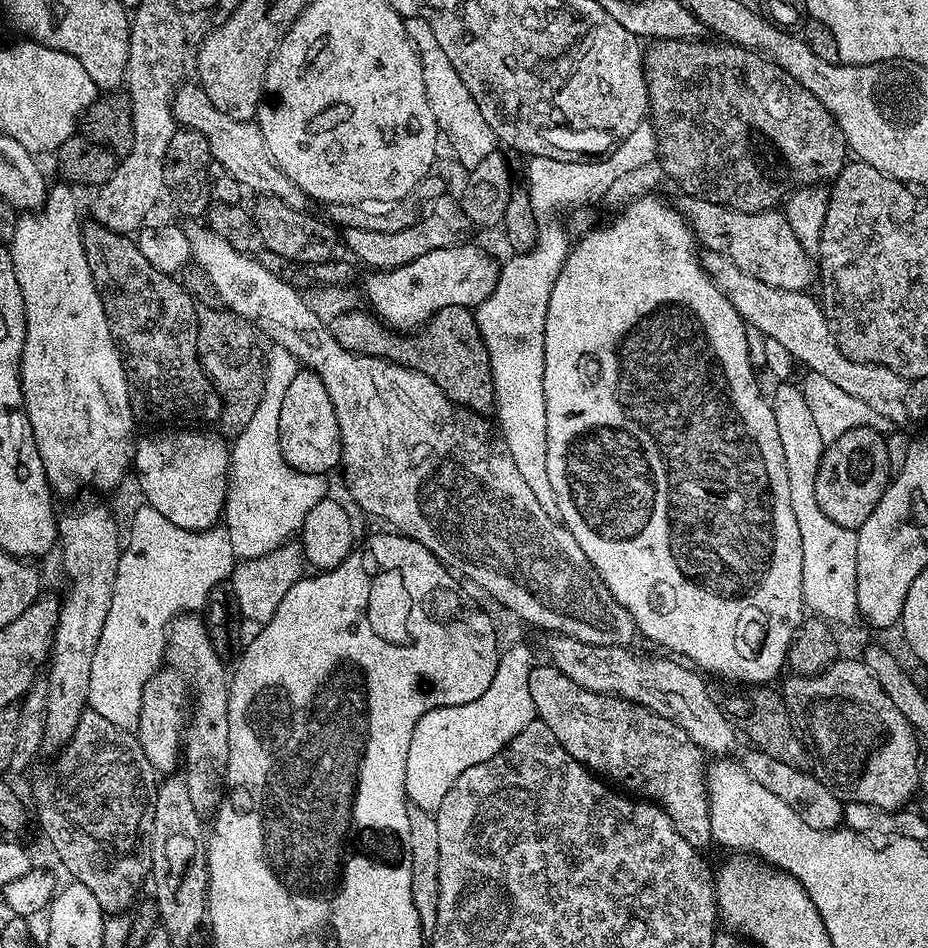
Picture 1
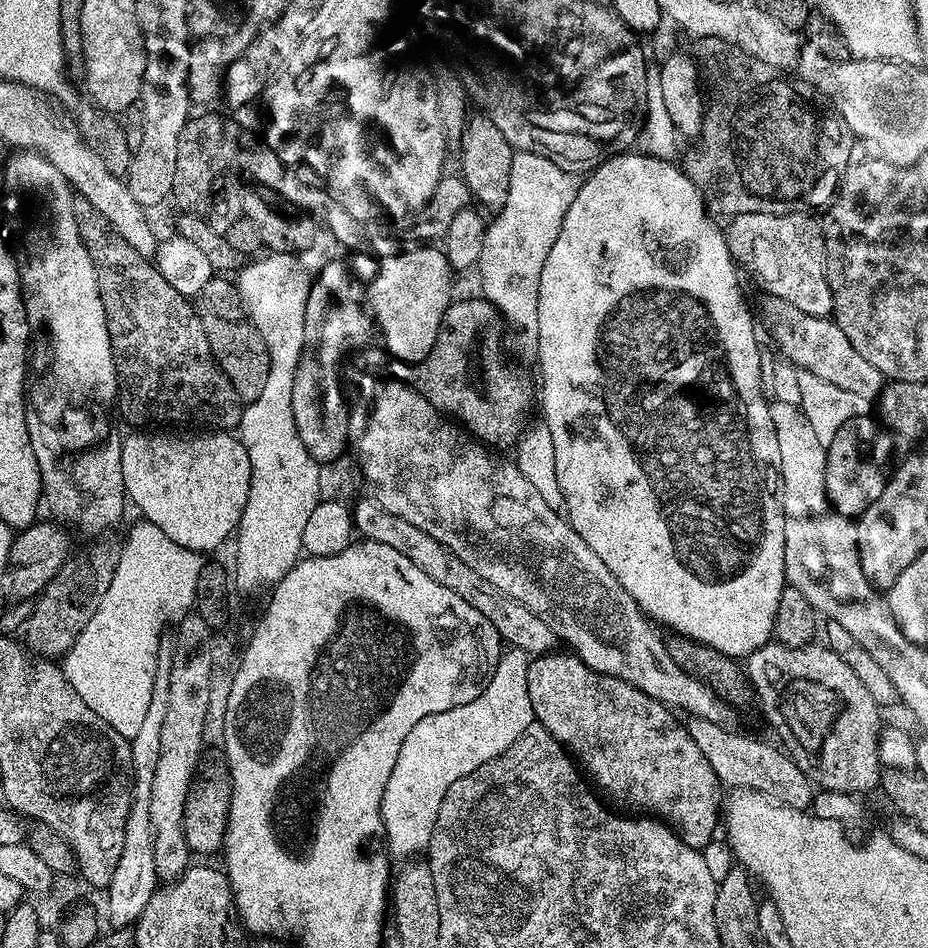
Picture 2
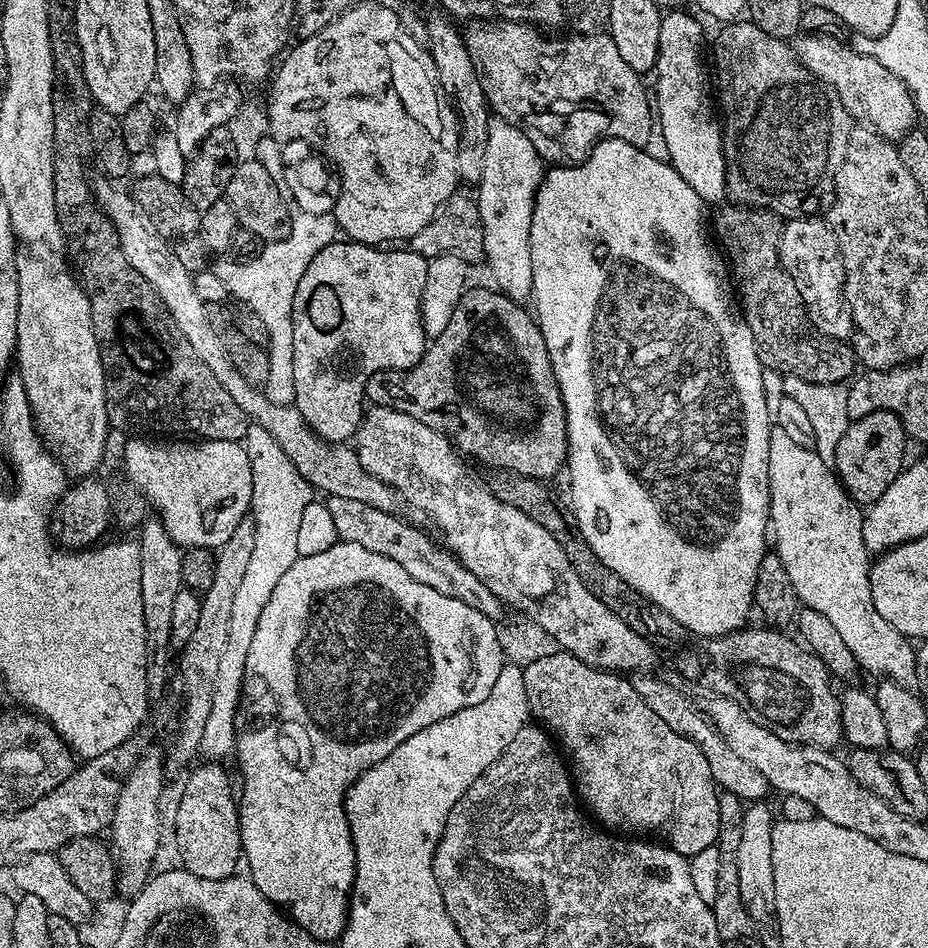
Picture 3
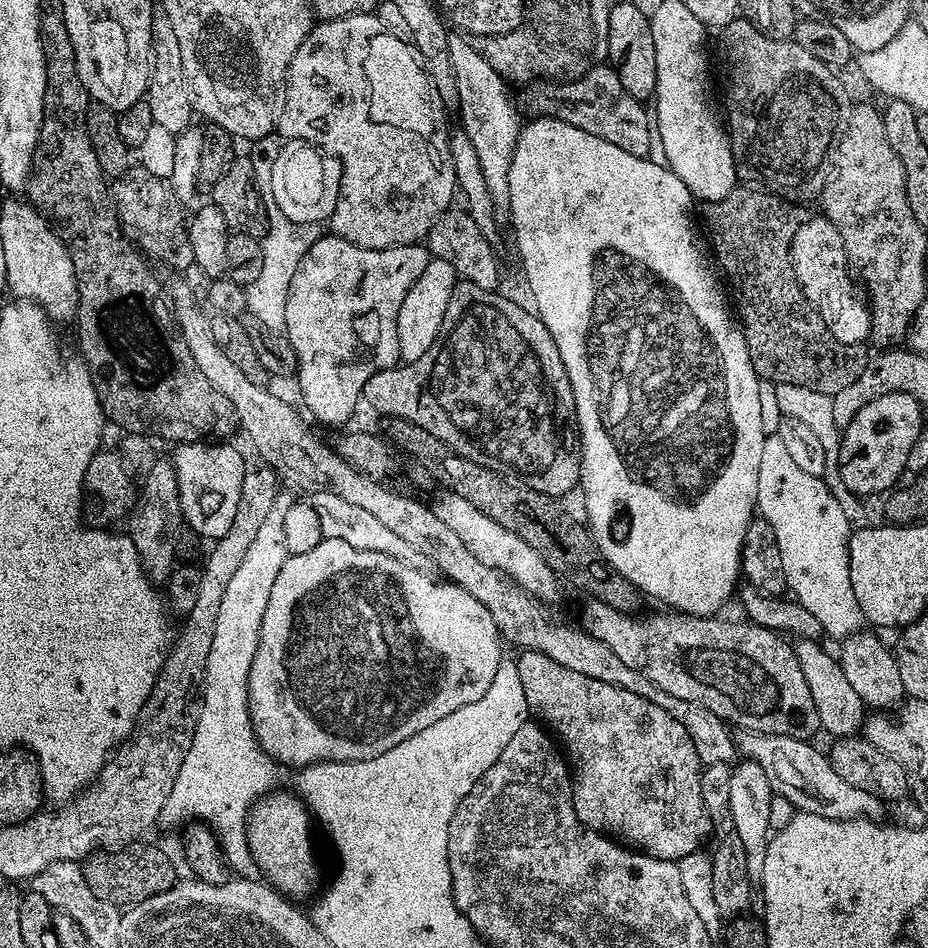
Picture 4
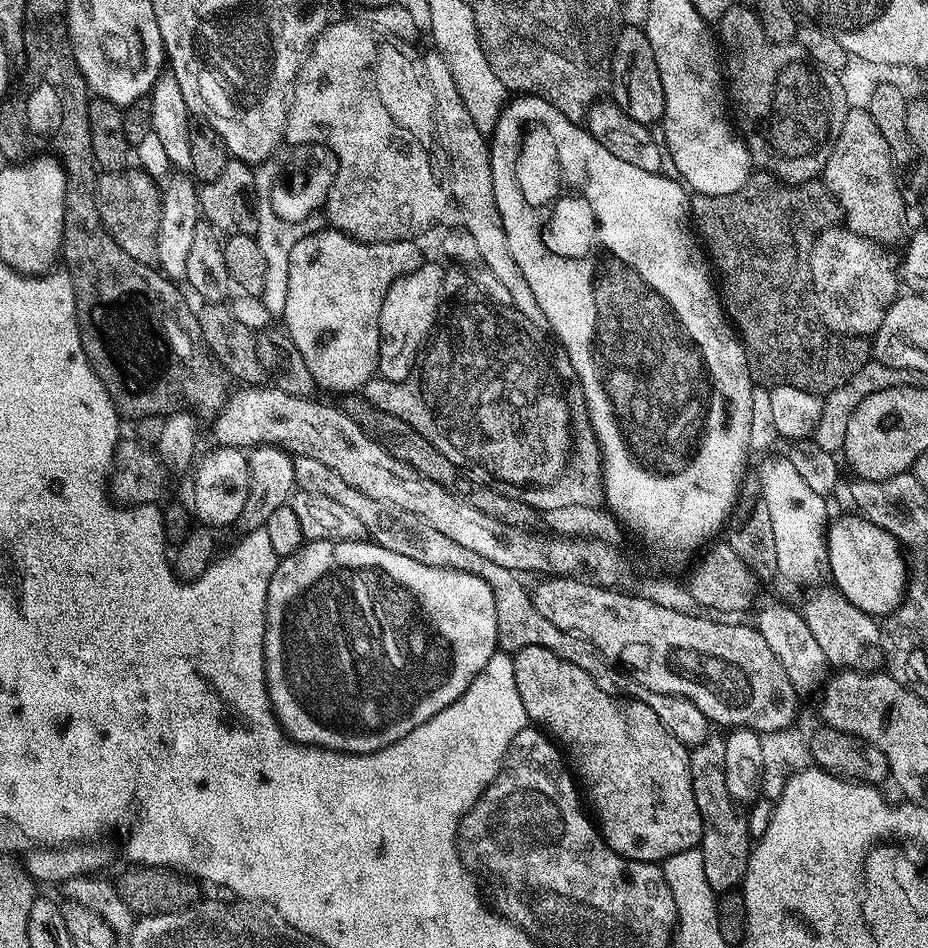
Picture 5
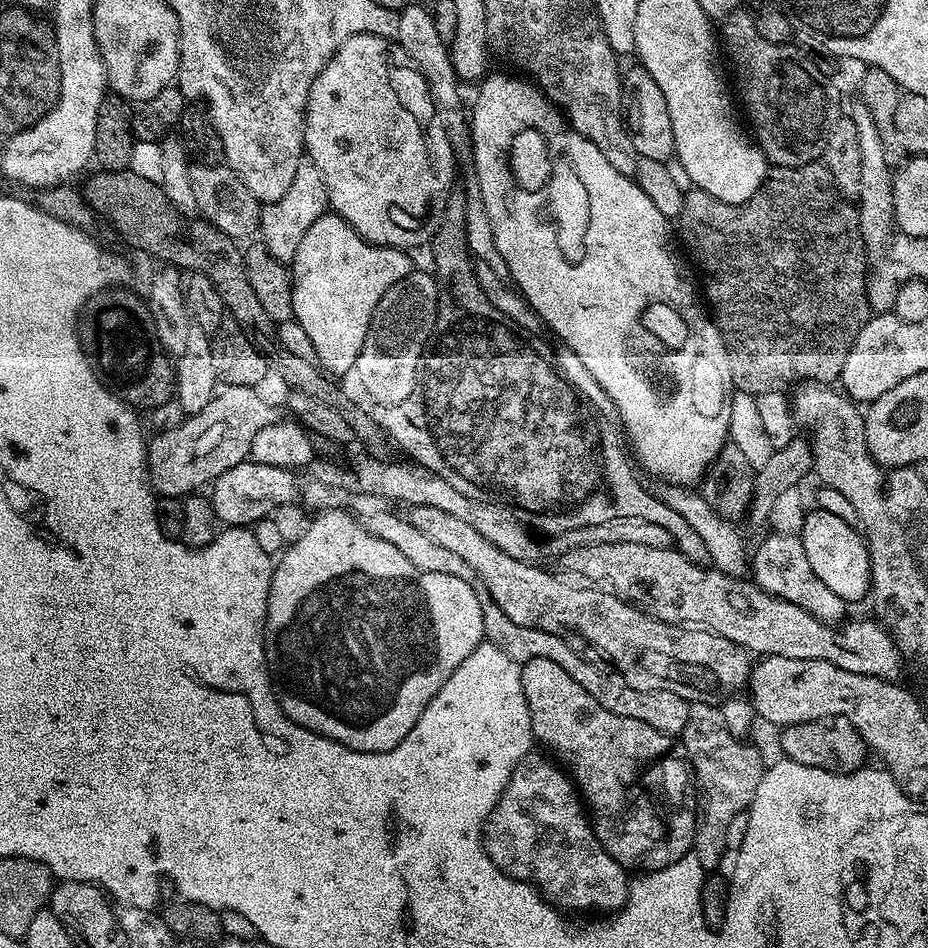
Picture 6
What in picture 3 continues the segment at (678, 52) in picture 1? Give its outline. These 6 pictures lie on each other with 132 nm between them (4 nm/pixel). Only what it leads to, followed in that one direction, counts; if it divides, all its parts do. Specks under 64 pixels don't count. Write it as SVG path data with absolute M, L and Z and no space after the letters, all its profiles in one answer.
M747 18L737 19L735 22L728 22L716 36L716 49L711 49L710 56L720 63L720 74L726 78L724 84L724 100L728 103L728 113L722 116L722 131L724 134L724 169L726 170L727 195L737 204L746 208L764 208L781 218L812 218L816 212L825 207L831 201L832 194L836 190L836 172L842 166L842 158L846 154L846 142L850 130L854 127L854 121L849 116L846 106L838 98L836 91L826 82L822 82L802 62L796 59L795 51L785 41L766 34L757 24L753 24Z

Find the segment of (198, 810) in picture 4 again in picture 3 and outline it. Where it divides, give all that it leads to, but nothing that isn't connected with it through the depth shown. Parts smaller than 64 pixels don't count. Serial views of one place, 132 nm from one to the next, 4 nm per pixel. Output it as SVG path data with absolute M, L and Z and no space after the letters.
M255 426L249 427L248 435L242 441L246 454L249 455L250 469L253 471L253 498L256 502L251 505L251 515L260 512L260 540L254 540L256 552L250 550L250 560L252 568L246 566L248 576L243 576L241 584L238 586L238 594L234 594L234 606L230 610L230 634L226 640L226 650L222 650L222 662L218 662L218 674L216 675L216 689L214 690L214 702L210 710L210 718L206 722L206 734L202 734L200 752L205 757L213 761L223 761L223 756L231 757L236 747L236 735L234 734L234 718L236 717L236 707L240 701L240 687L244 681L244 671L246 670L246 654L250 654L250 641L254 638L254 630L258 630L258 618L262 615L262 609L266 606L266 601L270 598L274 586L278 586L278 578L290 570L290 566L298 556L298 530L296 520L302 522L302 510L314 498L314 489L311 484L298 474L294 462L286 458L286 450L274 442L274 438L264 428Z

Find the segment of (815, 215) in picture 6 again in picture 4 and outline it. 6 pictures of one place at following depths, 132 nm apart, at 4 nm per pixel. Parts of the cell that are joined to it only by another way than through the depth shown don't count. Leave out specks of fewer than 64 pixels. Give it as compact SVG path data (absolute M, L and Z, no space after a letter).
M737 186L730 194L726 194L726 198L707 201L703 208L702 228L706 233L711 255L719 271L726 277L726 284L734 301L734 315L744 330L746 346L750 350L750 362L761 381L775 385L806 386L806 390L818 390L818 394L830 397L836 396L838 390L845 386L850 386L850 382L855 382L858 374L866 370L870 352L867 352L864 344L838 342L834 334L830 334L818 310L806 298L794 272L792 243L794 234L798 234L800 227L806 223L806 215L800 209L803 207L759 186Z

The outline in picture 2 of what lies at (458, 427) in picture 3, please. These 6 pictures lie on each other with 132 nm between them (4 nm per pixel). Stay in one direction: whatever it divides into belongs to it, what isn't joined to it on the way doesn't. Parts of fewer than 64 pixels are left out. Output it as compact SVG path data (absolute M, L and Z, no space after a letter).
M460 298L453 299L450 305L450 315L445 319L444 326L441 328L438 338L434 342L434 346L430 350L430 354L426 359L420 361L418 364L413 364L407 369L407 379L410 381L413 388L416 391L423 394L428 401L436 407L445 417L451 418L453 421L459 422L475 439L483 442L488 446L495 446L497 449L507 446L515 445L516 441L520 439L520 433L524 431L526 427L526 421L524 421L524 415L528 412L528 395L533 395L534 388L528 385L528 380L511 364L510 361L504 357L504 342L506 346L506 325L500 318L500 312L492 305L491 299L484 298L485 300L460 300Z

